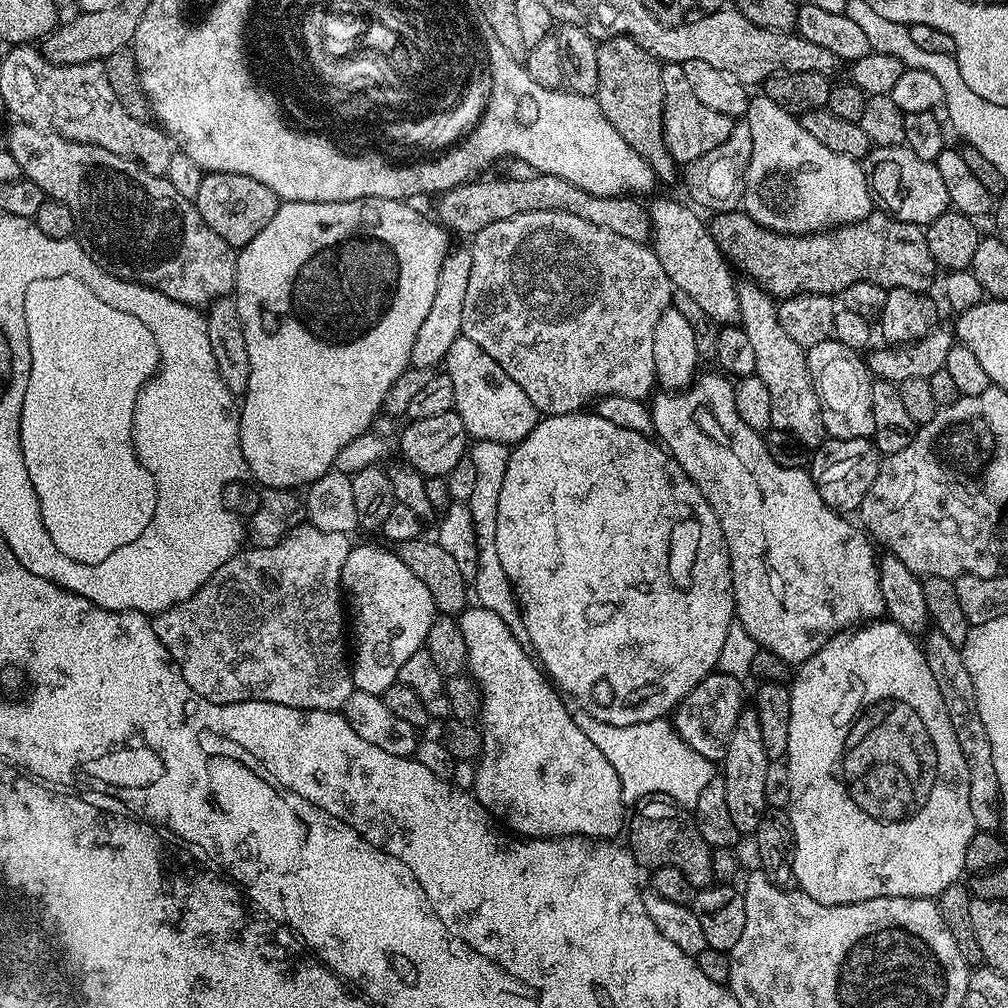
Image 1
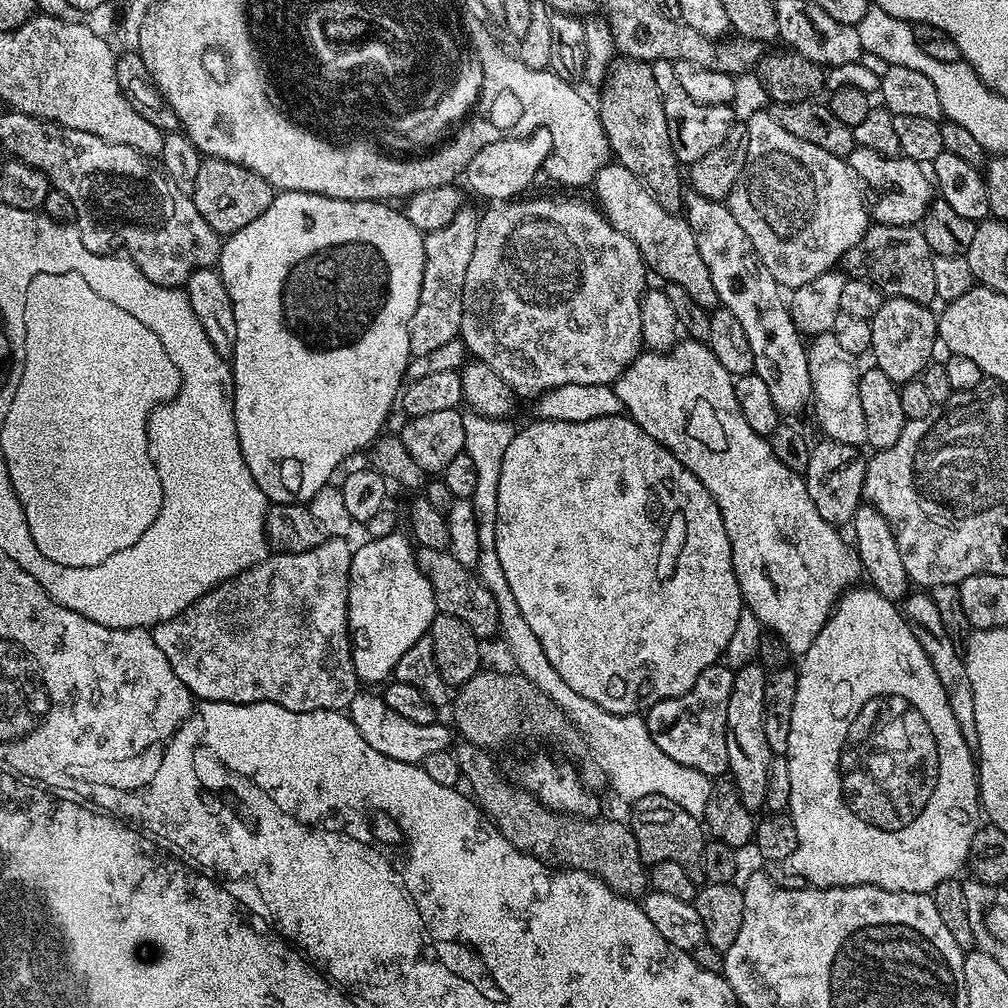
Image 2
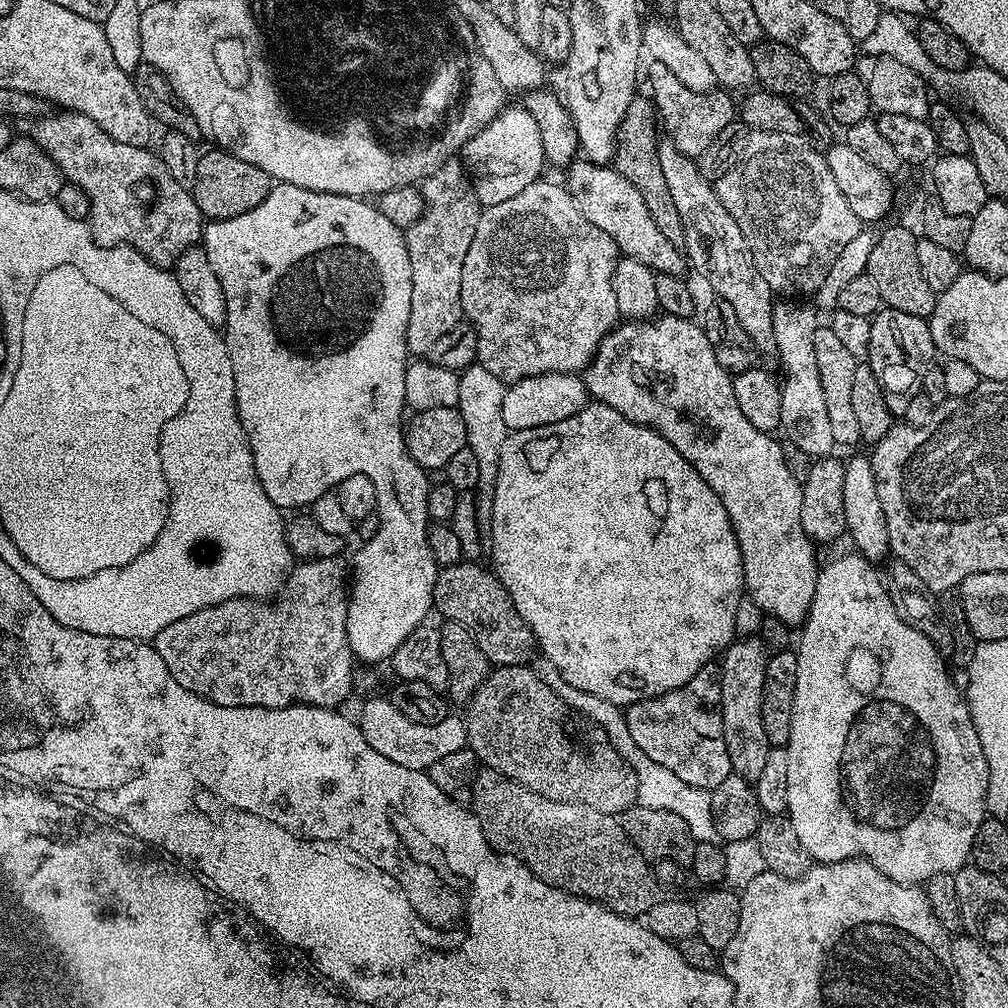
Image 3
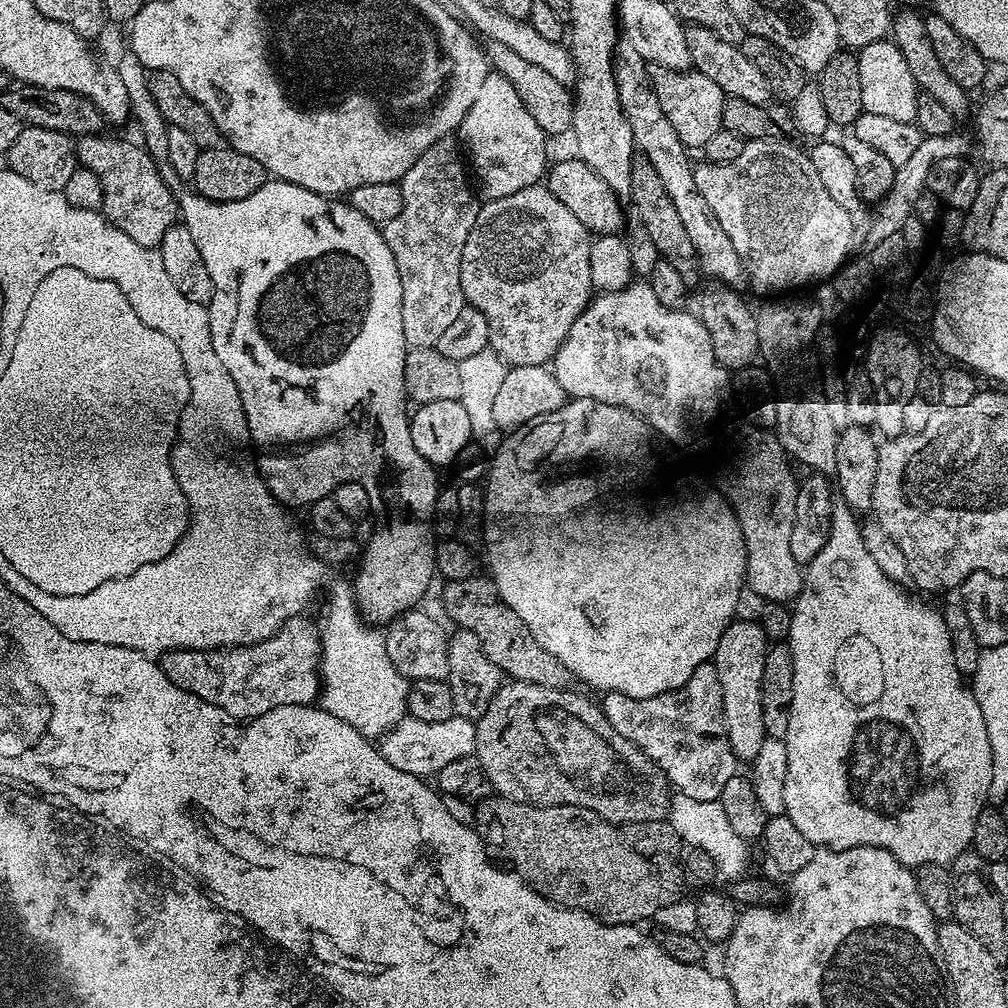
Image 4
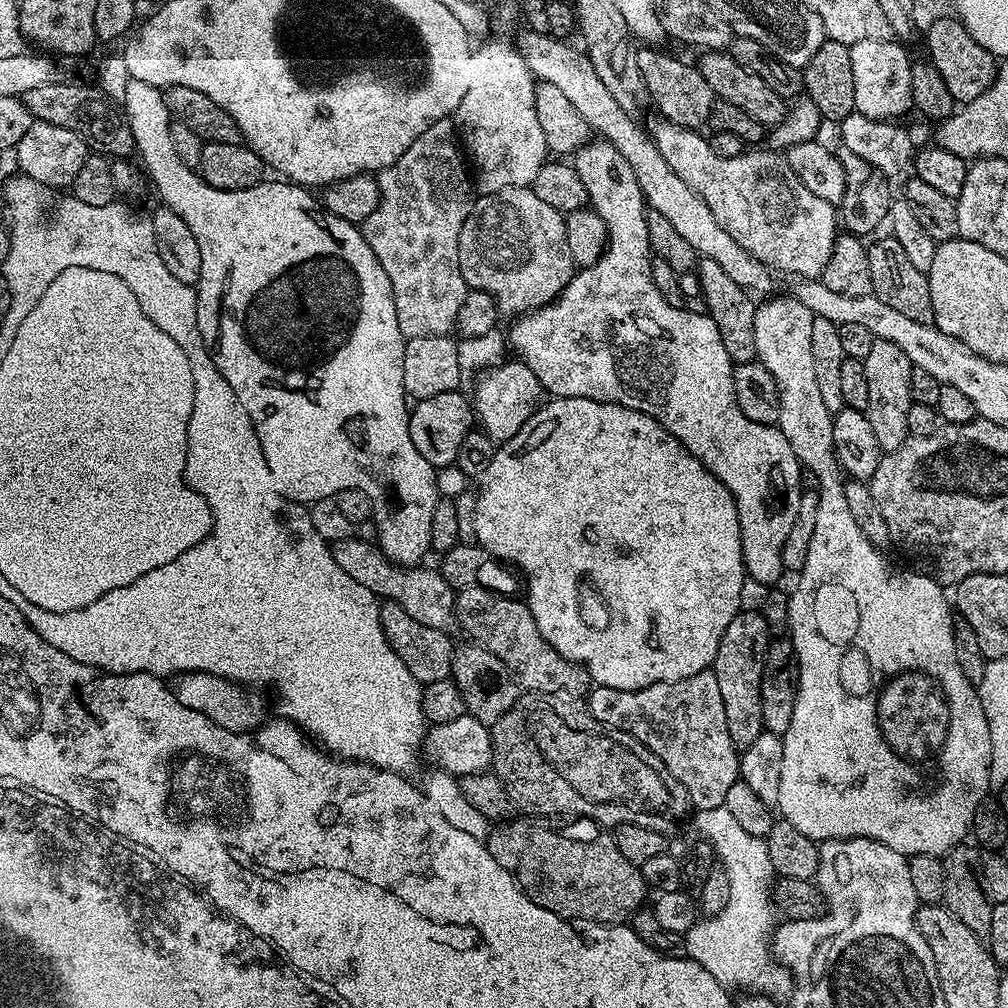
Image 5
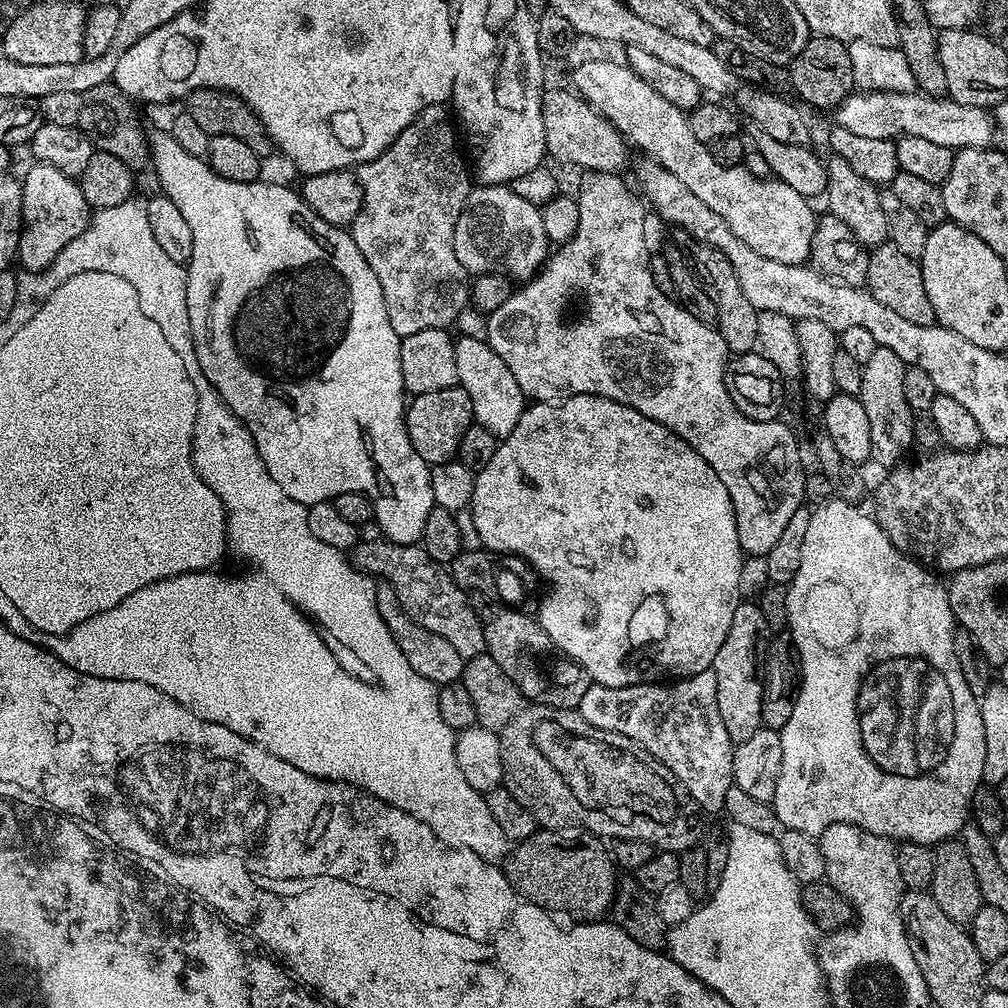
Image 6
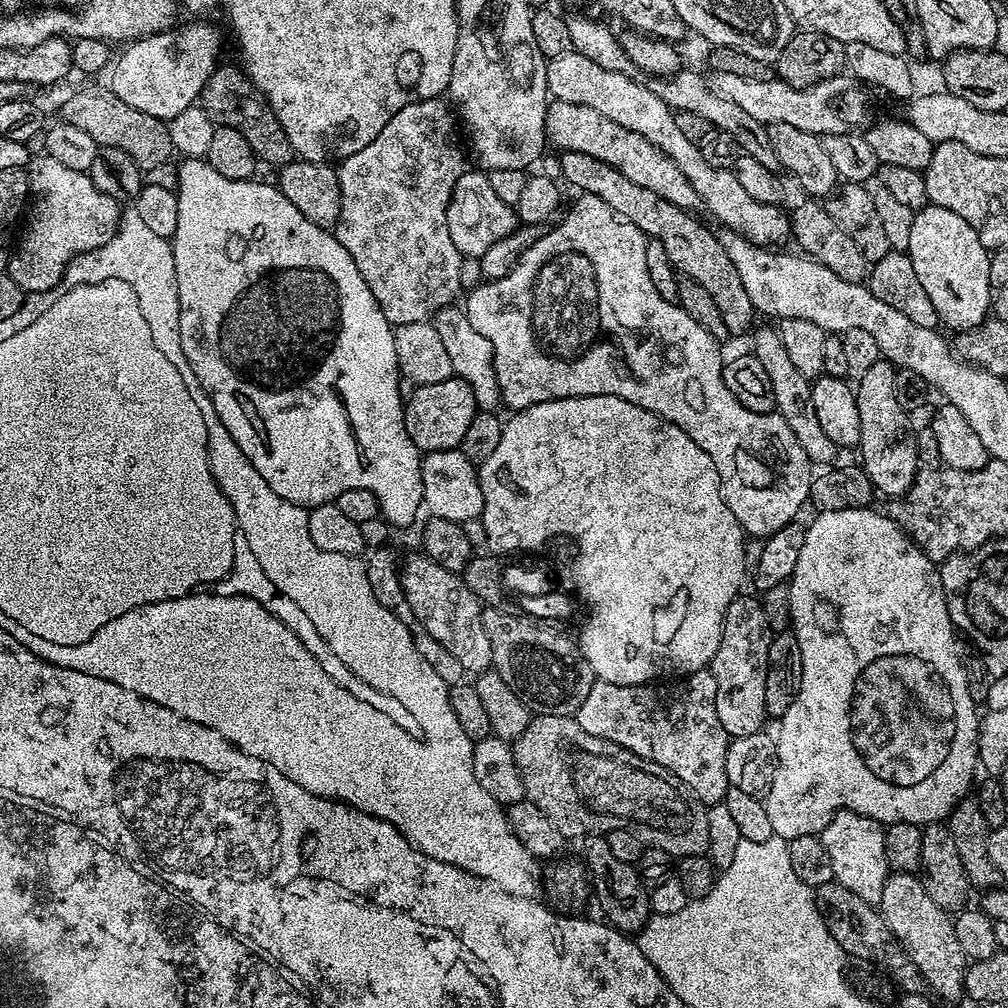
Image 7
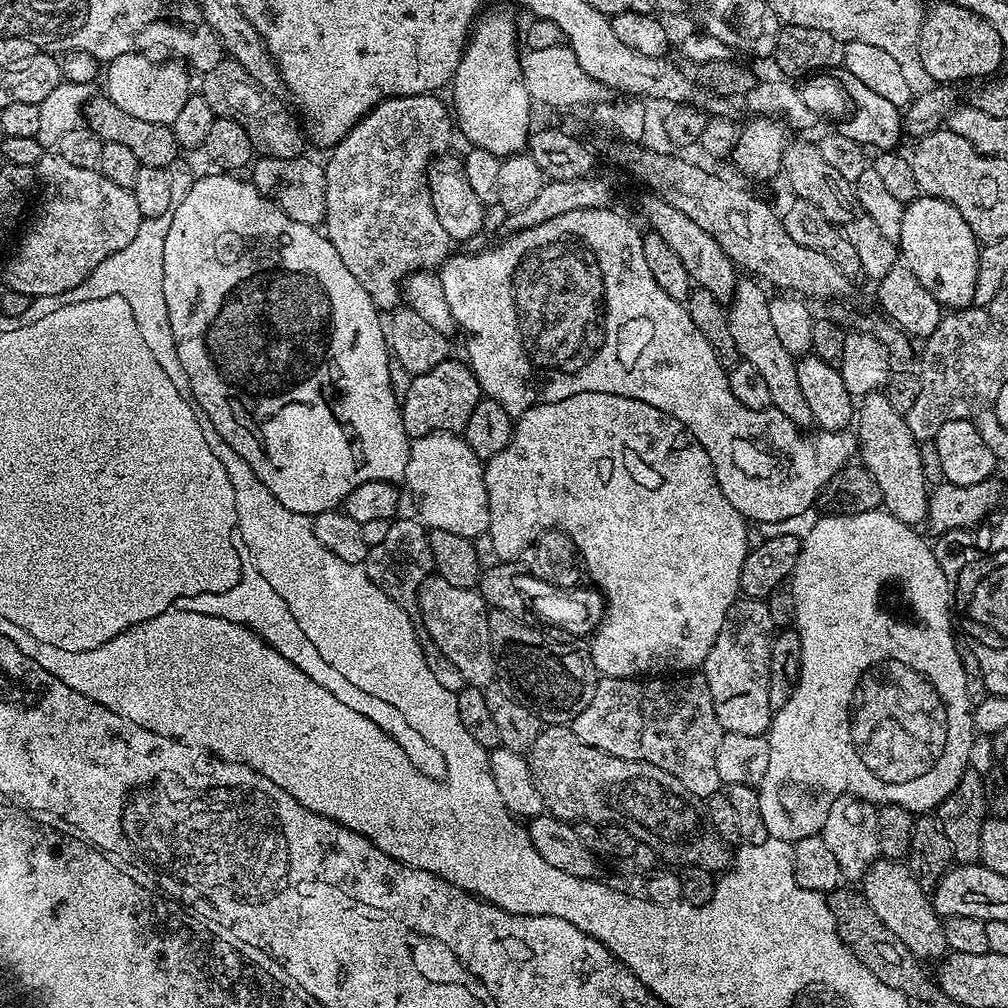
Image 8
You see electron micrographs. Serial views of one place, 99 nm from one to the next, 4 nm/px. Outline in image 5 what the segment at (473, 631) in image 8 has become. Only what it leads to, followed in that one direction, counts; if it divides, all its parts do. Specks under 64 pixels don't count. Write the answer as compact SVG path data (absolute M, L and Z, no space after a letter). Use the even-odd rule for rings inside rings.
M355 538L350 540L334 540L330 544L334 554L334 562L354 578L354 582L362 582L366 590L370 590L378 598L392 600L414 622L422 622L422 626L437 628L443 632L455 629L456 622L456 592L447 584L439 571L432 572L425 566L405 566L402 564L393 564L384 554L383 548L370 542L362 542Z

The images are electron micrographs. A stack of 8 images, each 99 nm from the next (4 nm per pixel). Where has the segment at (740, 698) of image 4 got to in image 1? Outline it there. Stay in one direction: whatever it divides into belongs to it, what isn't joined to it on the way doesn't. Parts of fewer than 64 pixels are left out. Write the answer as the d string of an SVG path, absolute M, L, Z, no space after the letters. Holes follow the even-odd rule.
M752 706L745 707L734 726L734 734L730 734L730 746L726 750L726 758L722 761L722 775L726 782L726 803L730 809L730 818L733 819L734 826L738 826L741 834L755 833L764 813L769 809L766 802L766 770L769 763L766 746L762 742L762 730L758 726L756 709Z

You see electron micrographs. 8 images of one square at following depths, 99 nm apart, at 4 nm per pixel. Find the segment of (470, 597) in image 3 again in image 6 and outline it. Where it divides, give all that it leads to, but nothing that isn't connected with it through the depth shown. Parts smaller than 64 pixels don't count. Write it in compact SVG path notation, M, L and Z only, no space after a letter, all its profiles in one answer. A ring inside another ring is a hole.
M501 602L493 603L479 605L478 608L478 615L484 627L487 655L492 656L494 662L498 662L498 666L502 666L502 670L506 670L506 674L510 674L513 682L520 687L525 701L534 704L549 704L555 708L579 709L582 694L586 694L590 683L590 677L585 668L578 661L571 660L565 652L556 647L550 634L546 634L546 630L542 630L539 619L532 617L531 620L526 613L519 612L522 611L519 607Z

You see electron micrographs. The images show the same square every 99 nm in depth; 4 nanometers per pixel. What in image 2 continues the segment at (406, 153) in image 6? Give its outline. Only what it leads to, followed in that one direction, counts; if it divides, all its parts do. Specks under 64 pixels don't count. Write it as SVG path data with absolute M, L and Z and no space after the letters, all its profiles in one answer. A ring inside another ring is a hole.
M465 206L442 230L434 230L424 237L424 273L418 310L410 322L410 350L413 356L430 354L445 342L457 339L462 322L462 286L466 282L466 269L470 267L470 254L474 254L477 213Z

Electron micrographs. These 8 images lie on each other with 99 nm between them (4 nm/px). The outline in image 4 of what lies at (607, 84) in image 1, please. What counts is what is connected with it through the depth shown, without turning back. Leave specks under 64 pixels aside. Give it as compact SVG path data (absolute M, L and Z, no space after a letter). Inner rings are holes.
M633 159L628 196L653 250L657 252L655 255L678 270L689 290L695 289L702 280L700 258L694 250L694 242L690 242L690 234L686 234L686 226L682 226L682 218L678 218L678 210L674 210L674 202L670 202L670 194L666 194L666 186L662 186L662 178L658 178L658 170L654 170L649 160Z

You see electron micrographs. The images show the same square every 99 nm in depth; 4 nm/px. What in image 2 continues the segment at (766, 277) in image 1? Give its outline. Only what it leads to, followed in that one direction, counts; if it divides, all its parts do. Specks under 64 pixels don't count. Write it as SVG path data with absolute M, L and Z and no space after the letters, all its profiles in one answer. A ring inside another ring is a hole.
M873 223L848 252L846 264L872 272L868 273L872 283L884 291L885 297L910 298L919 304L931 305L936 300L933 255L919 227Z

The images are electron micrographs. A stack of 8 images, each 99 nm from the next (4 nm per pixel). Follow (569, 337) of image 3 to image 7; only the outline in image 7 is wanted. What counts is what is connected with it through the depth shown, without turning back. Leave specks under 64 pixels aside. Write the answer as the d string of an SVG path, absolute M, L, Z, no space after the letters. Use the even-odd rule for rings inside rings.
M466 170L461 174L452 188L452 201L448 203L446 210L446 226L450 230L450 238L464 258L479 258L486 254L486 250L490 250L494 242L506 238L506 234L510 234L518 226L515 207L502 202L502 198L494 194L494 186L490 186L487 175L480 172Z

